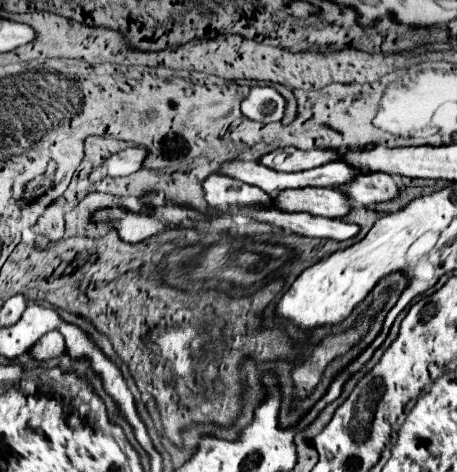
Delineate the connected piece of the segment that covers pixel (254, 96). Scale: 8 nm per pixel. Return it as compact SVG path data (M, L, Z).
M253 86L249 96L241 102L241 112L249 120L277 122L285 116L285 98L273 86Z

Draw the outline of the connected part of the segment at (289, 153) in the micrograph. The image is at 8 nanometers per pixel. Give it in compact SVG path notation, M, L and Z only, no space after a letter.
M283 148L275 150L267 156L261 158L261 162L267 168L279 170L279 172L301 172L309 168L317 168L329 162L341 160L341 152L331 148L331 150L295 150L295 148Z

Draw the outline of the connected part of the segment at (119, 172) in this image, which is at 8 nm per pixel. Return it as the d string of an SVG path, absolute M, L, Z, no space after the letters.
M131 146L117 154L111 154L105 158L103 166L107 166L107 176L129 176L141 168L141 162L145 158L145 150Z

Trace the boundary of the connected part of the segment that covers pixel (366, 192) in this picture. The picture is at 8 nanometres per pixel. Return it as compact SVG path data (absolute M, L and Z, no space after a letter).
M385 172L359 176L355 182L345 184L341 190L347 196L351 196L353 202L363 204L363 206L391 202L391 200L399 198L399 194L401 194L401 188L395 182L395 178L391 174L385 174Z

